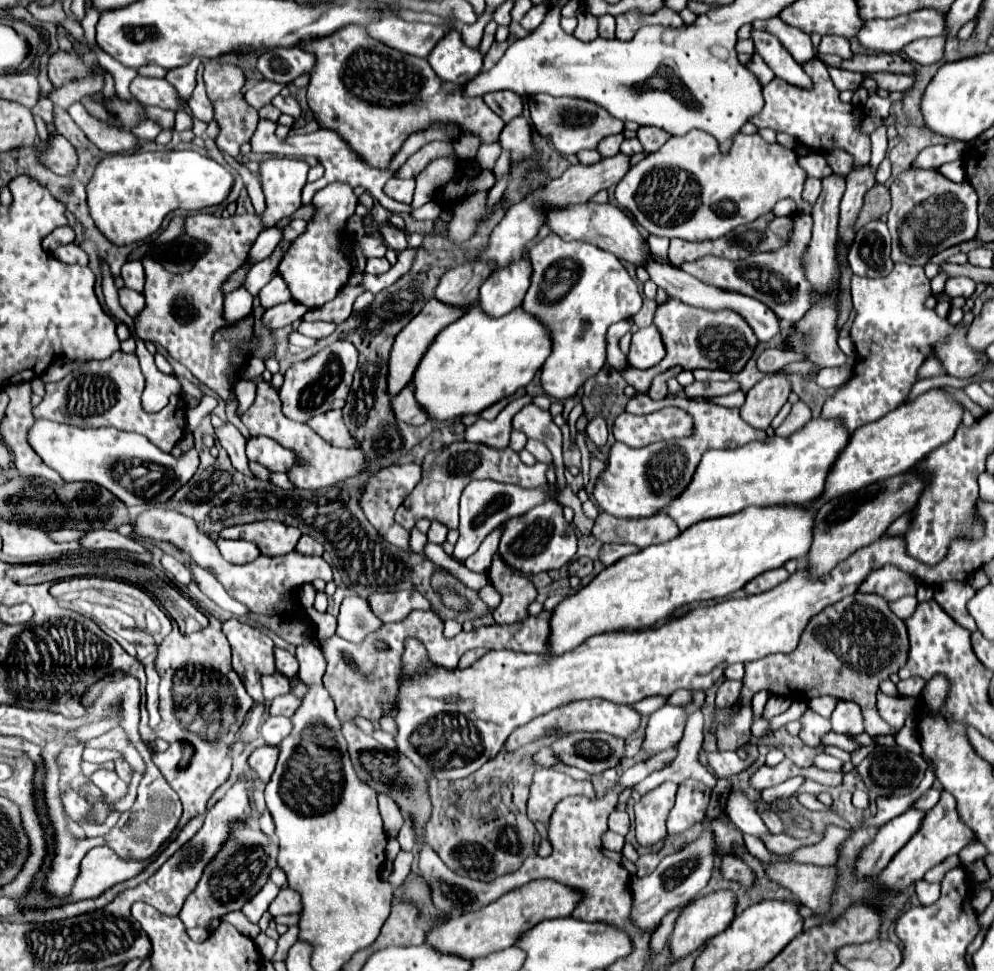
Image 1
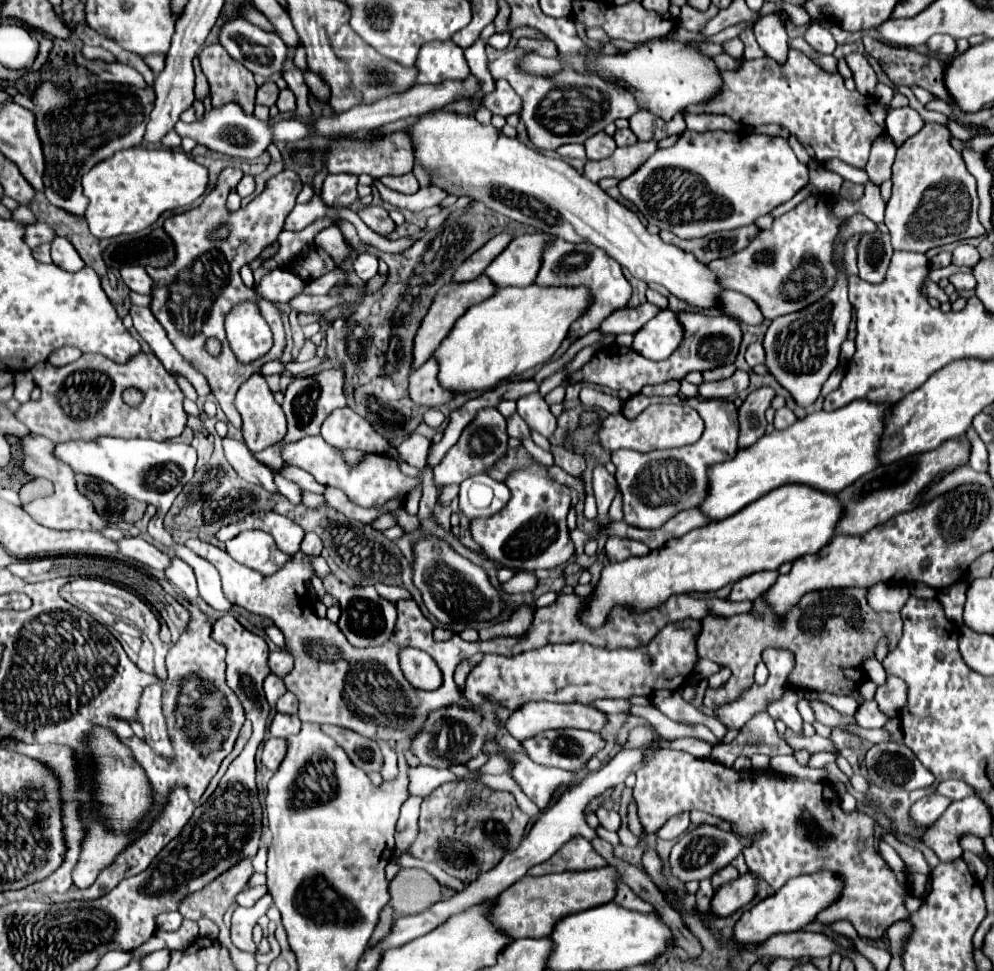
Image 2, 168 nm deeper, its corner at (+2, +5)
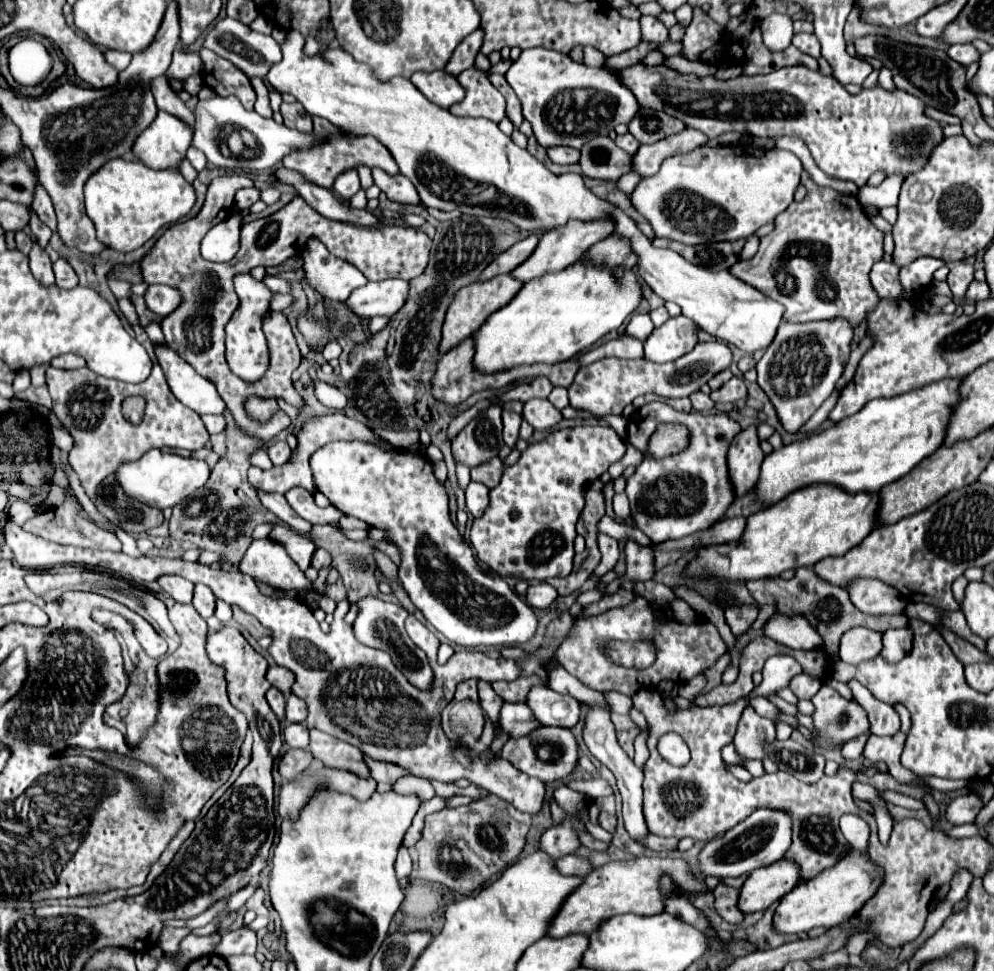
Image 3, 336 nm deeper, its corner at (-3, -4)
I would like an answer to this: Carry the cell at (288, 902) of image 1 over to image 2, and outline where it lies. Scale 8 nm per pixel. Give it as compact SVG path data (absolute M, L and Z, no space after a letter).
M266 894L262 896L252 908L236 908L234 910L234 916L232 916L232 926L230 926L230 932L232 932L232 944L238 948L238 950L246 950L250 954L256 954L256 944L252 940L252 928L254 924L258 922L258 918L262 914L266 914L266 910L272 906L272 896Z

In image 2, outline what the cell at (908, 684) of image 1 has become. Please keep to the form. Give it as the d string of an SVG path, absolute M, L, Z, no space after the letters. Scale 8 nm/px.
M886 676L886 682L876 690L876 702L880 710L886 712L890 718L900 714L906 696L908 696L908 686L904 686L904 682L900 682L900 678L896 676Z

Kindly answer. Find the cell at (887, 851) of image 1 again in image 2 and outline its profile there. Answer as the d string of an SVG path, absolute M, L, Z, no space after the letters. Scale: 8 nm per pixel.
M930 794L930 796L924 796L918 802L914 802L908 816L916 826L926 828L926 826L930 826L930 824L934 824L938 820L938 816L948 808L948 804L950 804L948 798Z

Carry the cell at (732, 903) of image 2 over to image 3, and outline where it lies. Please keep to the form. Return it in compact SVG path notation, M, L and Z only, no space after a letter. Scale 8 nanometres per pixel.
M781 859L769 867L753 871L739 895L739 909L743 913L763 911L773 901L779 901L801 881L801 871L795 861Z

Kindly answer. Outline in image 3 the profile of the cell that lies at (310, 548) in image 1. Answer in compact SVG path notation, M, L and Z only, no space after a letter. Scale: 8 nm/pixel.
M317 549L315 551L315 555L313 555L313 567L319 571L319 569L323 569L323 567L331 567L331 563L333 563L333 559L331 559L331 555L329 555L329 551L325 551L325 549Z

